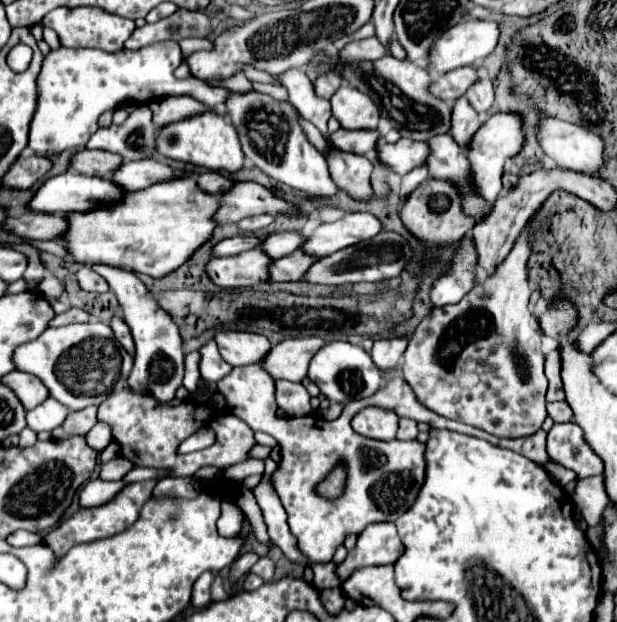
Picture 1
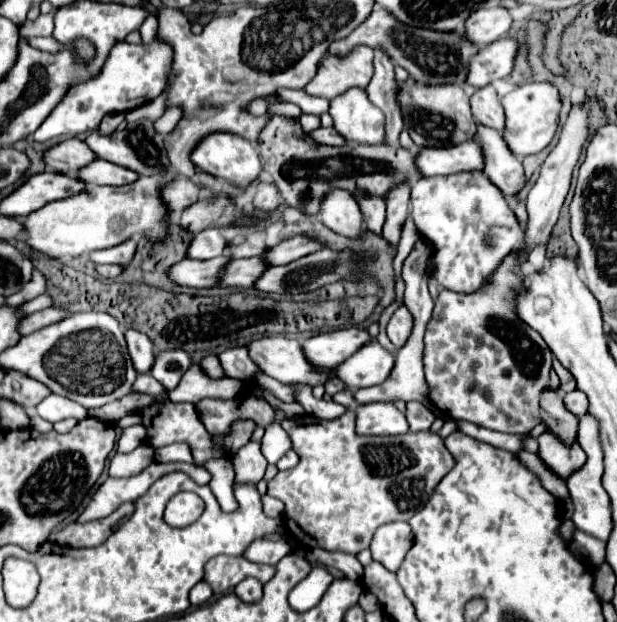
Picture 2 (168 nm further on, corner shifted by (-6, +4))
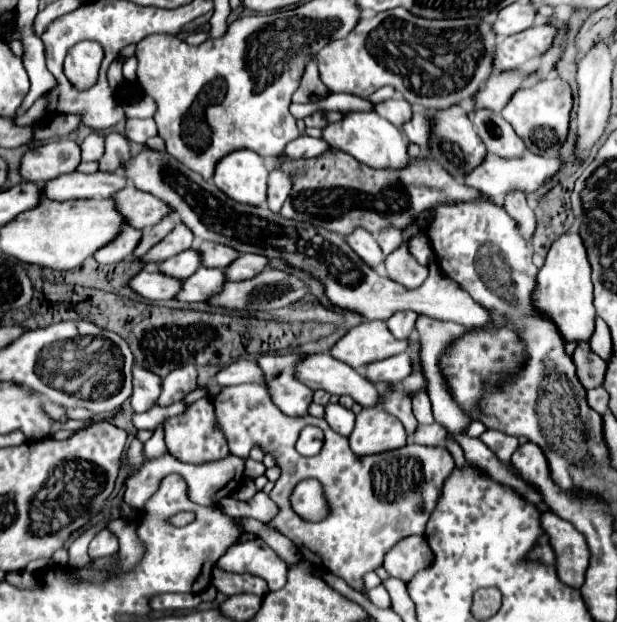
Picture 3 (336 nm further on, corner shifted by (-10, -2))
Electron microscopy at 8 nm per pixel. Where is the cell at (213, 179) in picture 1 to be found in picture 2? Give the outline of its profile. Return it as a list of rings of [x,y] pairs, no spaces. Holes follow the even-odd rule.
[[[178,178],[178,180],[174,180],[174,184],[170,182],[162,188],[162,198],[166,200],[172,214],[178,216],[184,208],[188,208],[190,204],[194,204],[198,200],[198,192],[200,192],[200,184],[188,180],[188,178]]]

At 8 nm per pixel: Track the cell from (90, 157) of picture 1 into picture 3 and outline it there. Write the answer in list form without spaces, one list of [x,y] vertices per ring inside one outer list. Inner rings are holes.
[[[72,140],[48,142],[30,148],[20,162],[20,176],[26,182],[44,184],[60,174],[74,172],[80,164],[80,146]]]

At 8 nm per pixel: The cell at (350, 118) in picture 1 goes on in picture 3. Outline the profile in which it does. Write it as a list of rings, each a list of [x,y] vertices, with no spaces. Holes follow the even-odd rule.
[[[348,112],[344,120],[330,124],[328,128],[322,130],[322,140],[326,140],[332,148],[338,148],[342,152],[352,154],[358,162],[372,166],[376,170],[384,168],[394,168],[402,170],[402,166],[410,164],[410,156],[406,152],[406,142],[396,126],[380,118],[376,112]]]

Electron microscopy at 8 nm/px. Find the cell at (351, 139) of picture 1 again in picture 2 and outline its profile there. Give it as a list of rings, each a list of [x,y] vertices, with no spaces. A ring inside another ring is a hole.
[[[318,128],[318,130],[310,132],[310,136],[318,144],[328,144],[328,146],[342,146],[346,142],[346,140],[342,140],[342,136],[338,136],[338,132],[334,132],[334,128]]]

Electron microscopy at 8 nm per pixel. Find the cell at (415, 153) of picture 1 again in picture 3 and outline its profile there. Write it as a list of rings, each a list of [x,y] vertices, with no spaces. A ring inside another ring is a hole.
[[[488,154],[486,160],[464,178],[464,184],[468,184],[468,186],[472,186],[472,188],[476,188],[482,194],[488,194],[492,198],[502,198],[514,190],[530,194],[530,192],[536,192],[538,188],[542,188],[560,170],[562,170],[562,166],[560,166],[558,158],[554,158],[554,162],[542,162],[542,158],[538,158],[536,154],[526,154],[524,158],[506,160],[506,158],[496,158],[494,154]]]

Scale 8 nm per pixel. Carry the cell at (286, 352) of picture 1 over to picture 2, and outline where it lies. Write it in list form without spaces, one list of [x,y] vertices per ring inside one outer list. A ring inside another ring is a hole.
[[[352,326],[326,334],[316,334],[304,340],[302,348],[310,364],[318,364],[318,368],[332,368],[334,364],[340,364],[350,354],[354,354],[368,340],[370,334],[366,330]]]

